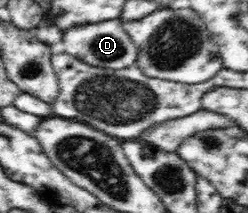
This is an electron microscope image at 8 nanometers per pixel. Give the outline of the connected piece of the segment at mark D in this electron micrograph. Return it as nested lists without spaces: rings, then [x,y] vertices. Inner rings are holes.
[[[120,19],[75,26],[62,32],[60,50],[93,67],[120,70],[136,63],[138,49],[129,34],[124,30],[124,22]]]

